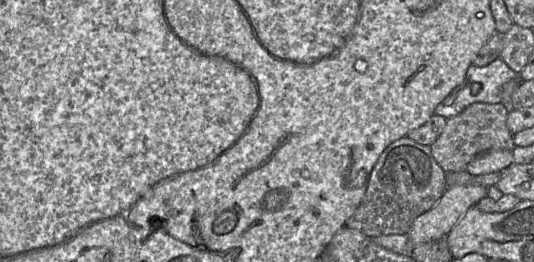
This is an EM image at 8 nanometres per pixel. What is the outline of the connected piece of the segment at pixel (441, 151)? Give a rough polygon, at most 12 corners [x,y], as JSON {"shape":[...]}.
{"shape":[[473,103],[430,146],[445,173],[512,151],[509,105]]}

